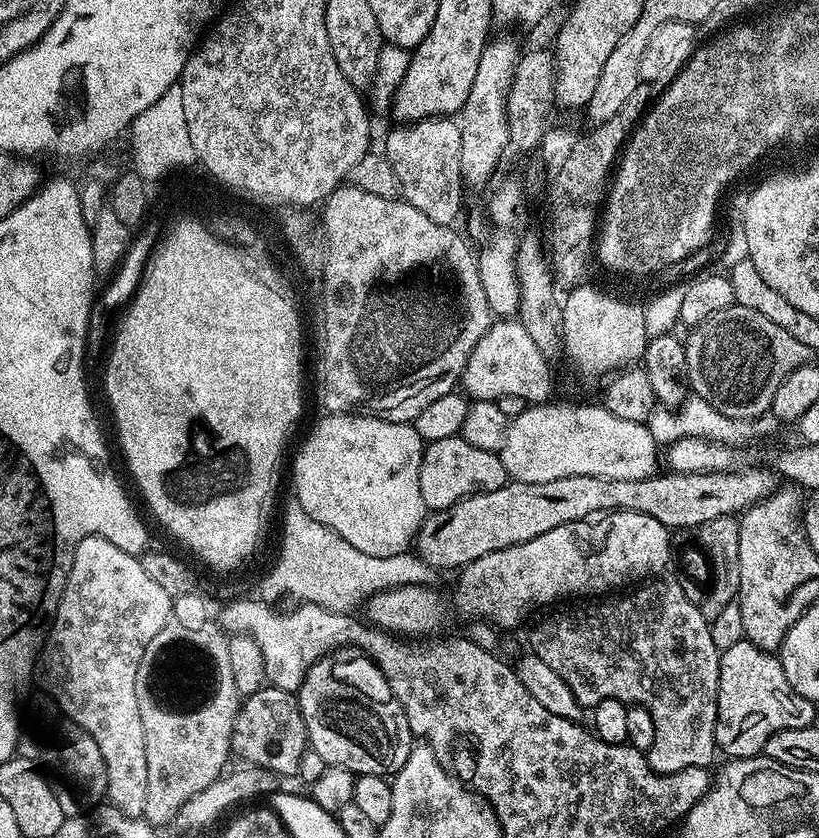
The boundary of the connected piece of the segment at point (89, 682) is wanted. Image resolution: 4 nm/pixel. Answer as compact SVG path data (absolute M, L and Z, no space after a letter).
M81 536L72 549L72 565L66 586L50 620L50 627L38 653L40 684L52 703L69 716L102 750L106 762L106 800L124 816L143 817L146 802L146 742L142 734L142 717L138 715L138 662L146 654L154 634L173 619L174 599L146 574L133 553L122 550L105 536Z

